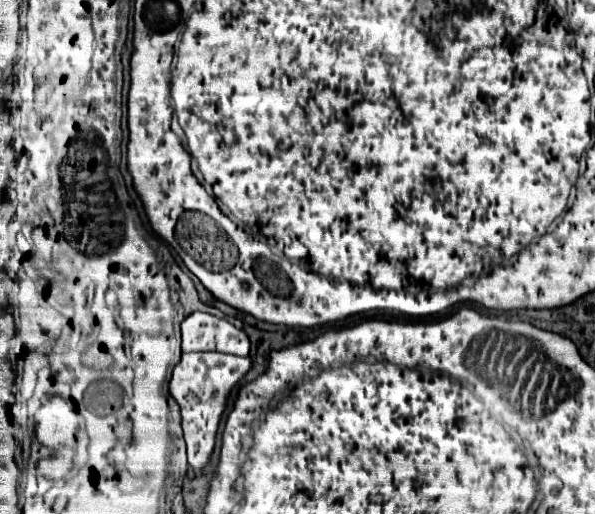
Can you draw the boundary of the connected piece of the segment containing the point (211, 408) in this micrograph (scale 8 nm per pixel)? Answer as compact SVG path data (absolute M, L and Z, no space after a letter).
M183 353L179 365L169 381L169 391L177 399L183 417L183 433L187 443L189 465L195 471L203 471L213 455L215 437L219 429L221 415L227 407L231 389L251 371L253 363L249 357L237 357L227 353Z

